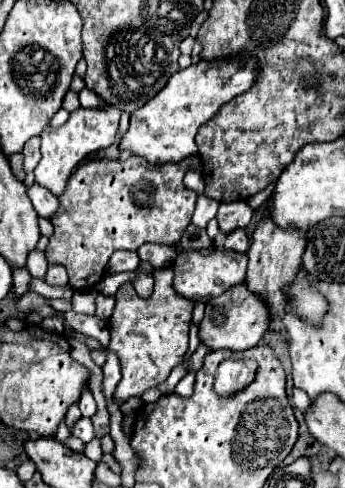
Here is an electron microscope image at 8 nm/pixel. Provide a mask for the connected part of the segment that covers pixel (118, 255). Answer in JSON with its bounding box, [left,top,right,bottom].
[105,250,139,274]

